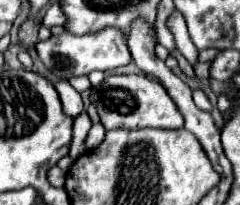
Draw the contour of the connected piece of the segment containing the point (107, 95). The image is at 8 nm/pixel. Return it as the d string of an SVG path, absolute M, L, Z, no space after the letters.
M122 74L122 76L106 76L104 82L92 88L90 102L96 106L100 114L100 122L106 130L112 128L162 128L162 130L178 130L184 126L184 118L160 84L160 80L146 76L146 74Z

